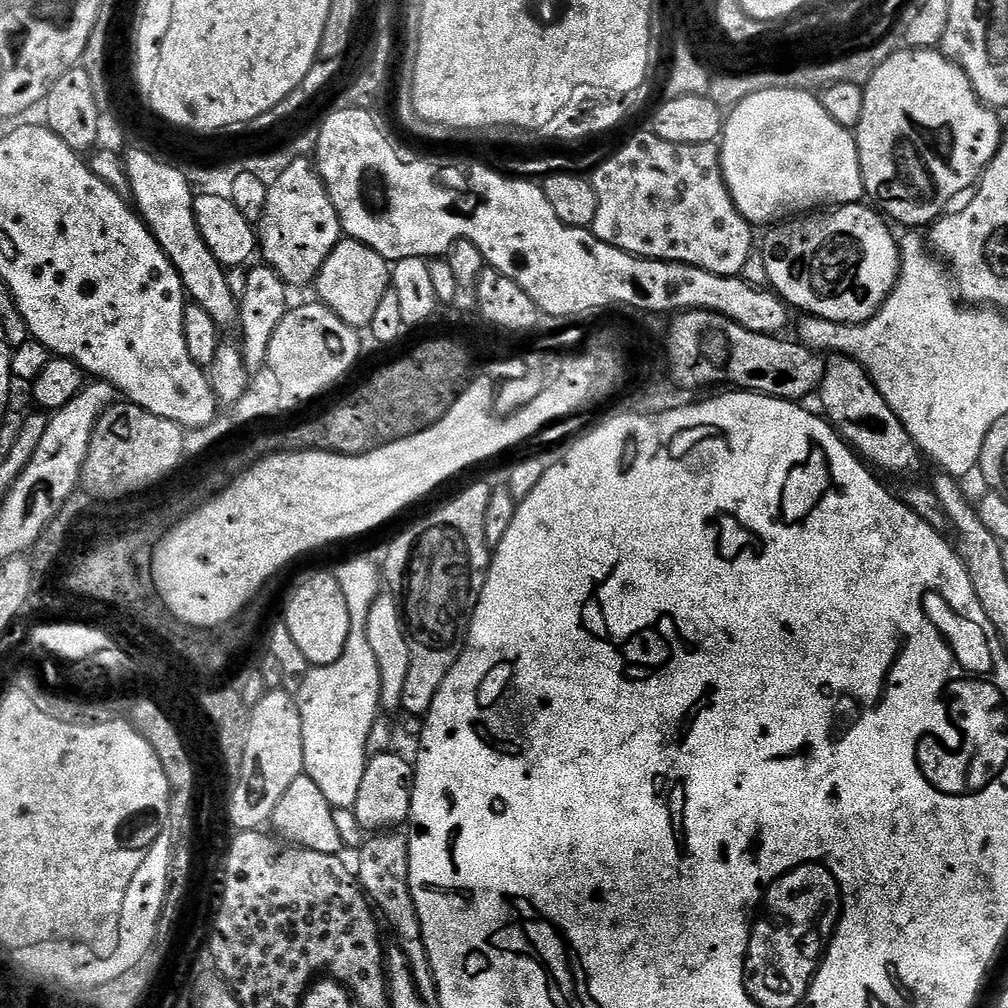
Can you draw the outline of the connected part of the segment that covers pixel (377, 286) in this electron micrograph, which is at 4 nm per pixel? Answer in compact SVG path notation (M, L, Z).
M342 238L330 250L326 262L322 262L322 270L316 275L314 289L319 303L326 305L342 322L357 330L367 329L374 313L382 303L382 297L390 291L392 270L389 261L382 258L370 246L357 240Z

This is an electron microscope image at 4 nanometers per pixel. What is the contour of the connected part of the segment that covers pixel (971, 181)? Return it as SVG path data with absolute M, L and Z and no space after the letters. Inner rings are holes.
M931 48L893 51L892 56L874 70L874 78L863 85L863 90L862 122L858 122L854 135L867 199L889 221L905 224L905 229L920 230L923 224L935 224L949 211L948 203L955 196L963 197L979 181L999 150L1002 135L1000 120L996 117L999 115L978 98L959 64L948 59L943 51Z

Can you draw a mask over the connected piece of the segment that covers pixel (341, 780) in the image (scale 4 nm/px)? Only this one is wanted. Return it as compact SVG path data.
M366 557L348 560L334 568L338 586L342 586L342 595L346 598L346 610L350 610L350 634L338 662L326 666L309 667L308 673L299 681L298 703L302 714L302 750L304 751L304 775L314 780L326 802L333 808L352 808L358 802L358 789L362 786L362 774L366 774L369 758L366 752L366 740L371 727L378 719L380 706L380 676L378 659L367 638L367 619L370 608L377 595L382 591L382 568Z

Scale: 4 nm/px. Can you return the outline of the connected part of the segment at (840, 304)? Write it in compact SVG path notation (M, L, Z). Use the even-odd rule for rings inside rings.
M867 203L841 204L831 210L804 214L799 218L780 222L764 240L762 255L771 291L793 309L839 324L862 324L870 319L892 292L900 277L900 246L892 237L889 221L875 207Z

